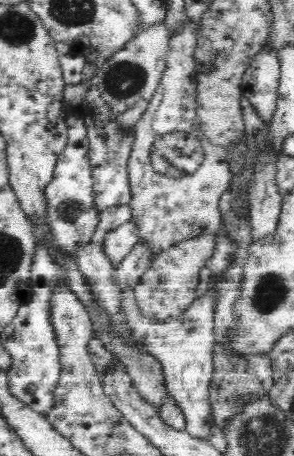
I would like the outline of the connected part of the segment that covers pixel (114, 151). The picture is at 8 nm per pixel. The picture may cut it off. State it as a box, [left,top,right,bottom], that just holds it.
[78,86,133,213]

